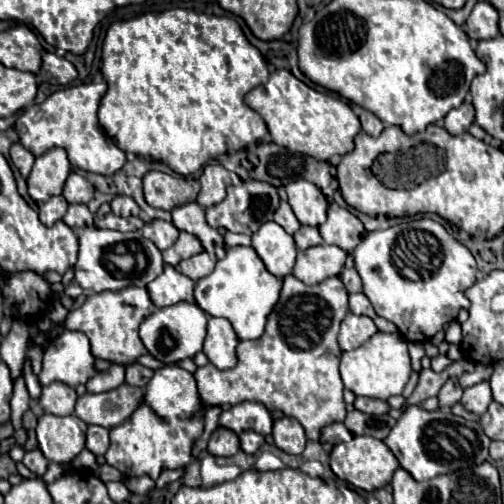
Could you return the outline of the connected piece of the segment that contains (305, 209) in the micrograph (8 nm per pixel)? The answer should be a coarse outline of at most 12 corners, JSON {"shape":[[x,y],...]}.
{"shape":[[308,180],[286,186],[288,204],[304,226],[324,224],[328,202]]}

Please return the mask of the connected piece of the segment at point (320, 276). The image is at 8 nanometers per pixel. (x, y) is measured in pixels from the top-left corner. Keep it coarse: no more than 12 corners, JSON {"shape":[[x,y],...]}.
{"shape":[[330,244],[298,250],[292,274],[320,284],[344,268],[344,250]]}

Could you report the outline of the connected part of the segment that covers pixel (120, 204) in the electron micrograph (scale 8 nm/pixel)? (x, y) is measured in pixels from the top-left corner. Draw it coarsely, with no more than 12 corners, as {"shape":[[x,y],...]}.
{"shape":[[114,196],[112,214],[128,218],[140,214],[130,196]]}

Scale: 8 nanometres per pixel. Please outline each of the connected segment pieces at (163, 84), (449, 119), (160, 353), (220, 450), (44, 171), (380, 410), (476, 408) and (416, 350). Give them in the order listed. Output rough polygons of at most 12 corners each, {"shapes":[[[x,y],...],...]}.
{"shapes":[[[234,18],[114,22],[102,130],[194,174],[268,134]],[[470,96],[444,118],[450,134],[464,134],[474,122],[474,106]],[[200,306],[158,308],[140,324],[146,350],[164,364],[202,350]],[[214,430],[206,448],[212,456],[234,456],[238,436]],[[64,150],[36,158],[28,194],[36,202],[62,194],[70,174]],[[356,398],[354,408],[364,414],[386,414],[386,402],[374,398]],[[490,384],[466,388],[460,402],[482,416],[492,402]],[[408,342],[412,370],[422,370],[420,358],[424,348],[420,342]]]}

